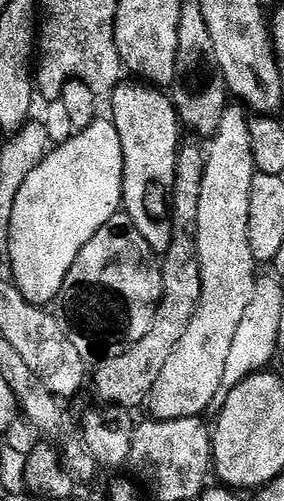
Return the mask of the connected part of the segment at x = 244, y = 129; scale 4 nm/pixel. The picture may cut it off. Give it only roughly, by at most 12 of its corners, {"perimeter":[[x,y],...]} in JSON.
{"perimeter":[[243,108],[206,149],[202,295],[146,409],[200,417],[256,290]]}

